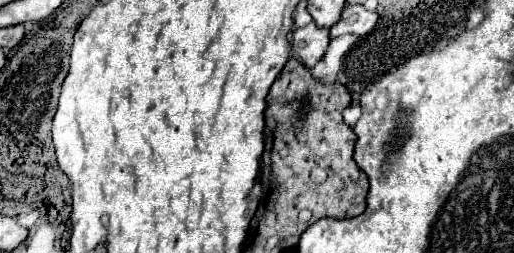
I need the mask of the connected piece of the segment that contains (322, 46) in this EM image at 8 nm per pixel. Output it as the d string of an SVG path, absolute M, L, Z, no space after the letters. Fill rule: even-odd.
M310 22L304 28L294 28L290 40L292 40L292 52L308 68L312 68L324 56L330 44L328 28L318 28L314 22Z

